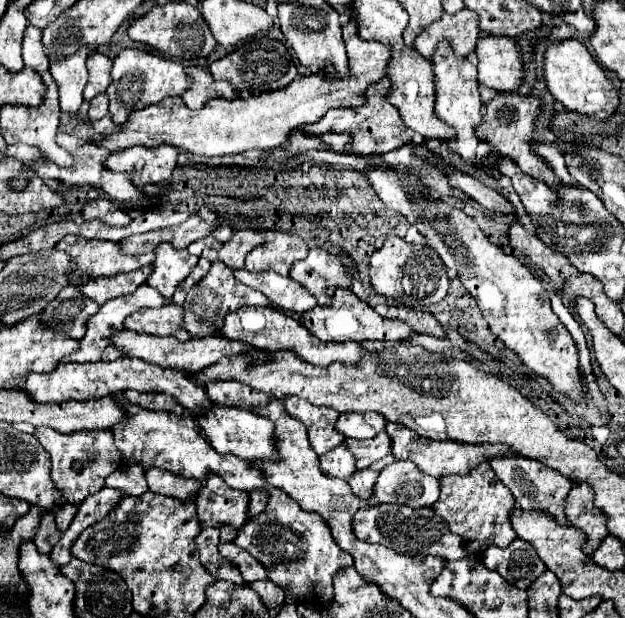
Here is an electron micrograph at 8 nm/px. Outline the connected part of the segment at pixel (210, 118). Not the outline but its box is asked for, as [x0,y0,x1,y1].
[98,18,392,156]

